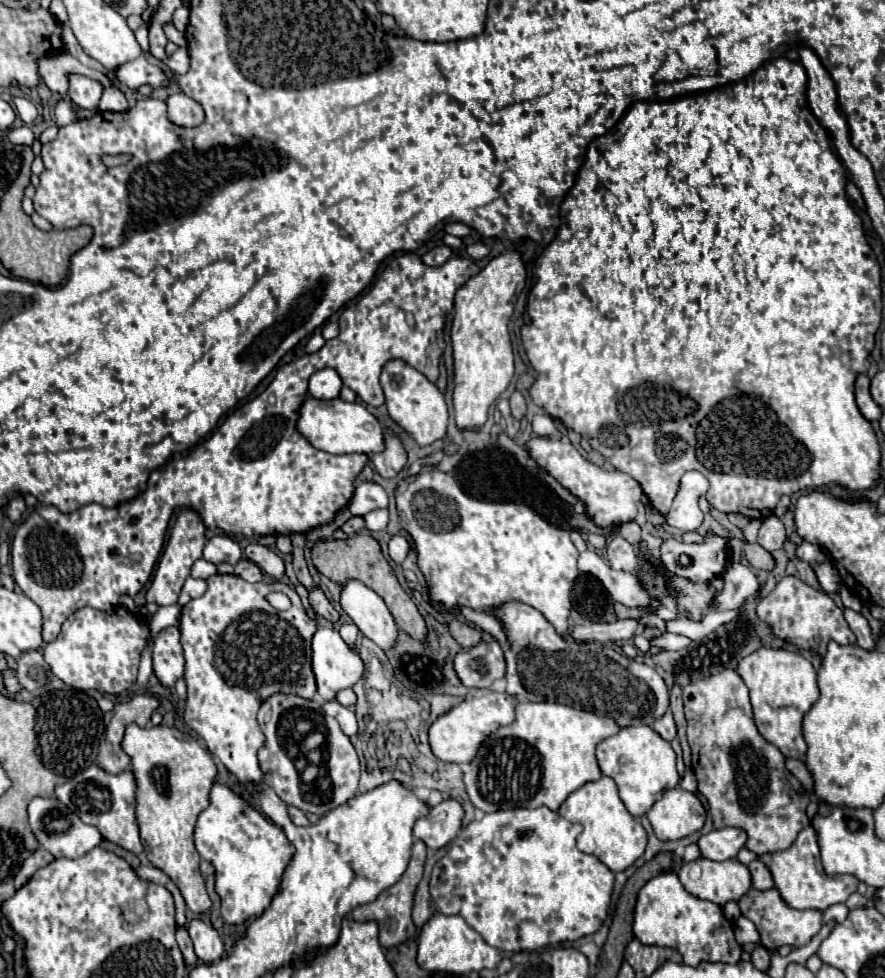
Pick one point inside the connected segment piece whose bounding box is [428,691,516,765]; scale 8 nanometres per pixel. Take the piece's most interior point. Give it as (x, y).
(455, 737)

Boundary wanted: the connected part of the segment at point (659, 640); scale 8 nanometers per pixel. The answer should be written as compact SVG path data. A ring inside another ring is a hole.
M662 633L660 637L650 639L650 647L660 647L664 651L676 651L676 649L684 649L690 645L692 641L688 637L682 635L672 635L672 633Z

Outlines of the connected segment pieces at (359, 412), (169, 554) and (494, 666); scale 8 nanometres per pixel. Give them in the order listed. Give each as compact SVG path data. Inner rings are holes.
M308 395L300 405L300 417L296 429L316 449L336 453L336 455L342 453L374 455L384 449L384 435L382 435L380 421L372 413L368 413L368 409L360 403L348 403L342 399L320 401Z
M182 509L172 531L170 531L170 539L168 539L168 545L160 557L160 563L156 567L156 573L154 573L154 579L146 591L146 601L150 603L156 603L156 605L172 605L176 603L178 595L180 595L180 589L186 581L186 577L190 575L190 569L194 565L194 561L198 561L202 557L202 549L204 549L204 543L206 543L206 537L204 537L204 523L202 519L192 511L192 509Z
M480 641L454 657L454 669L464 687L486 689L504 677L504 653L496 641Z

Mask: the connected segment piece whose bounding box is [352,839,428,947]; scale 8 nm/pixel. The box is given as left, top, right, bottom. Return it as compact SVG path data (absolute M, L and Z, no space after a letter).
M416 839L416 841L414 841L414 847L412 847L410 865L408 865L408 869L404 871L404 875L400 877L400 881L398 881L396 885L392 885L390 889L386 889L384 893L380 893L376 901L366 903L366 905L358 905L358 907L352 911L352 919L356 919L356 921L370 921L370 919L378 921L382 947L400 945L400 943L404 943L408 937L414 937L414 933L416 933L416 925L414 925L414 921L412 921L412 901L414 901L416 885L420 883L420 877L422 877L422 871L424 871L426 853L428 853L428 847L424 845L424 841Z

